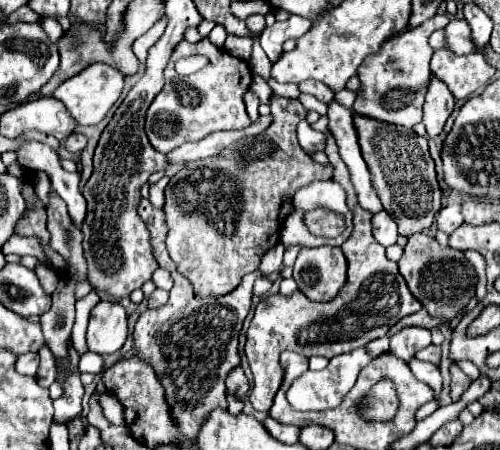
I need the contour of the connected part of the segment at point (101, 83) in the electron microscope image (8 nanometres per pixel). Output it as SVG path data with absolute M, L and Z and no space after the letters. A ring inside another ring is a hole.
M94 64L94 66L88 66L86 70L82 70L80 74L76 74L74 78L68 78L64 84L60 84L56 90L54 90L54 98L58 98L66 110L72 114L72 118L82 124L82 126L94 126L98 124L106 114L108 110L114 106L114 102L120 98L122 94L122 74L118 74L118 70L114 70L112 66L106 66L106 64Z

